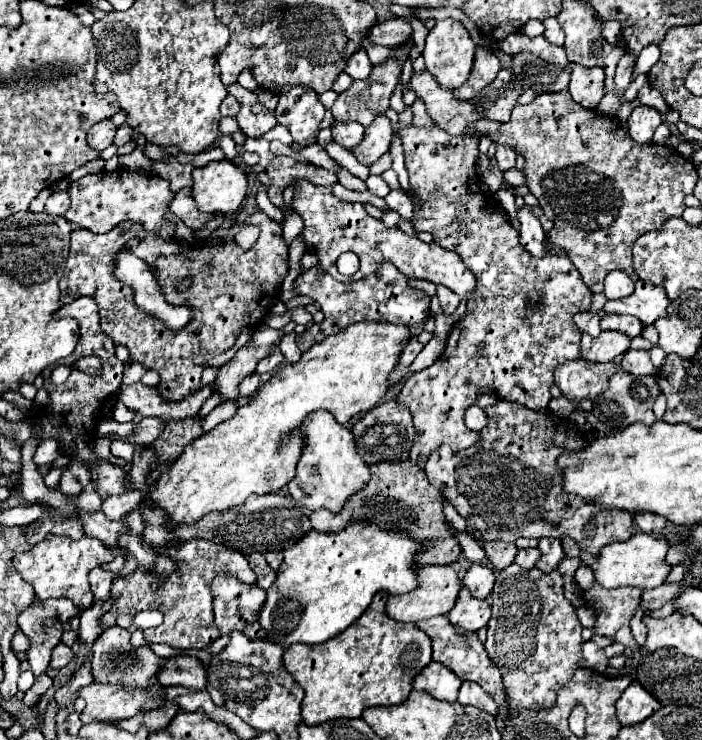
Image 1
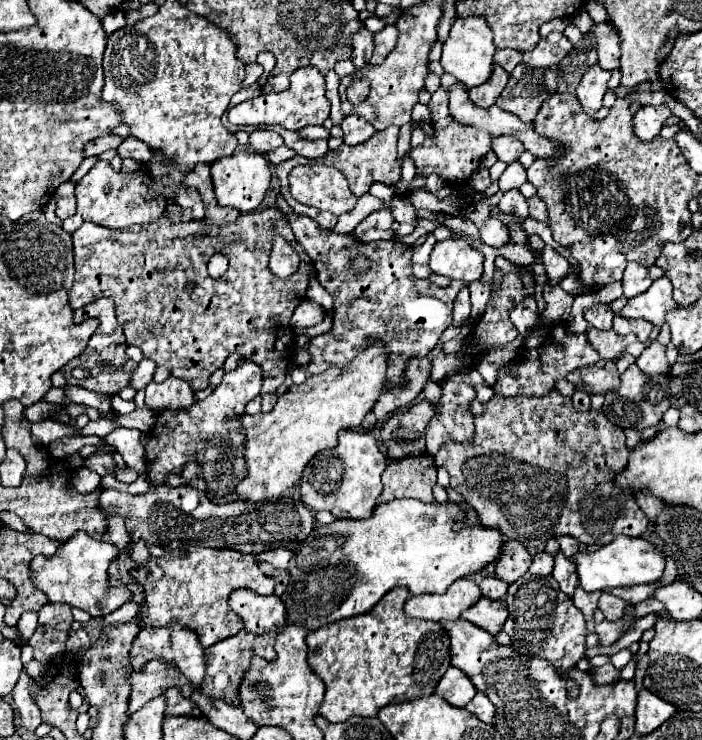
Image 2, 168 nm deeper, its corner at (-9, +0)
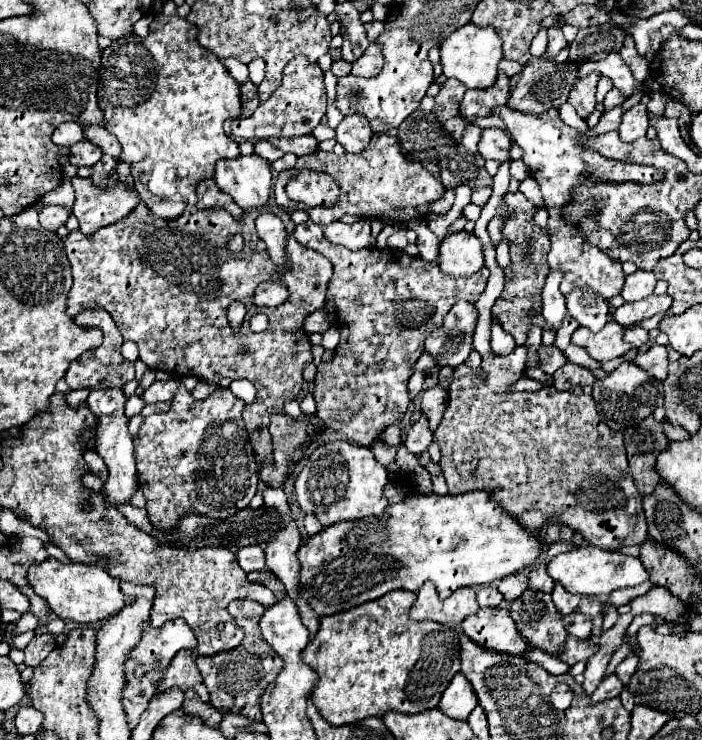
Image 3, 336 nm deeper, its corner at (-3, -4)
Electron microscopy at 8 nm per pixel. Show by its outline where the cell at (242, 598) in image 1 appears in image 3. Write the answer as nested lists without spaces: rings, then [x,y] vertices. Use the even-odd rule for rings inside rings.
[[[233,600],[227,608],[227,612],[235,618],[235,622],[245,630],[243,642],[233,648],[231,652],[217,652],[217,656],[203,657],[197,656],[196,664],[207,684],[211,704],[217,710],[229,710],[235,714],[241,714],[251,720],[261,720],[261,710],[259,710],[259,696],[265,690],[269,682],[275,680],[279,674],[283,660],[265,644],[258,623],[265,613],[263,604],[257,604],[255,600]],[[249,674],[249,676],[245,676]]]

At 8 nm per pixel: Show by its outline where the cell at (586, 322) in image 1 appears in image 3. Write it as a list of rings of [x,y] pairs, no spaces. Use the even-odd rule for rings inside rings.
[[[573,290],[567,296],[567,310],[579,326],[599,332],[607,324],[607,302],[591,290]]]

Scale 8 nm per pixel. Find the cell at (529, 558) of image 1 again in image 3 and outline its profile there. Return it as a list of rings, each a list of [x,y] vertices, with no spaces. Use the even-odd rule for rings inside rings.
[[[535,564],[529,572],[529,586],[533,586],[533,590],[543,590],[543,592],[551,592],[553,590],[553,580],[549,580],[547,576],[547,564]]]

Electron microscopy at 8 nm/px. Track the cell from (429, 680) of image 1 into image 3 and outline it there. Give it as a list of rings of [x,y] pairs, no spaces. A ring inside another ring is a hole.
[[[457,672],[457,676],[453,676],[449,688],[445,688],[445,692],[441,694],[439,710],[451,718],[465,720],[475,706],[477,706],[477,696],[475,696],[469,680]]]

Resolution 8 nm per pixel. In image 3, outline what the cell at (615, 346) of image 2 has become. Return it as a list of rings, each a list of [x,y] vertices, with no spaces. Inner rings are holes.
[[[607,322],[597,334],[589,328],[577,328],[571,336],[571,342],[585,348],[587,354],[599,362],[619,358],[631,350],[631,346],[623,342],[623,328],[617,322]]]

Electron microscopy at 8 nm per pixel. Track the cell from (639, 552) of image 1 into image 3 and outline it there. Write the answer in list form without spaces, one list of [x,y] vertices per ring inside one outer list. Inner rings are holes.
[[[597,546],[573,548],[569,552],[557,554],[549,564],[547,572],[555,582],[561,582],[571,594],[593,594],[593,596],[609,596],[615,590],[643,584],[649,580],[639,558],[627,556],[619,550],[603,550]]]

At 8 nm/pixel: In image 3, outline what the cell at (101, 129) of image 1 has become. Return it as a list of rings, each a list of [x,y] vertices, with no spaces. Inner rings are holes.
[[[83,140],[83,142],[77,142],[77,144],[71,146],[71,158],[69,158],[69,162],[73,166],[77,166],[77,168],[81,168],[81,166],[93,166],[93,164],[97,164],[101,160],[101,156],[103,156],[101,148],[97,148],[95,144],[89,144],[87,140]]]

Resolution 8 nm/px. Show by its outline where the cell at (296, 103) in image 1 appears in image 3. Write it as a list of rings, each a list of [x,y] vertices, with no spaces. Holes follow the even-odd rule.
[[[297,56],[283,70],[283,82],[273,92],[273,96],[267,102],[259,104],[259,108],[251,116],[235,118],[231,124],[231,134],[237,140],[249,140],[249,138],[267,140],[273,136],[289,138],[289,136],[311,134],[325,114],[325,106],[327,106],[327,96],[325,96],[321,68],[309,62],[305,56]]]

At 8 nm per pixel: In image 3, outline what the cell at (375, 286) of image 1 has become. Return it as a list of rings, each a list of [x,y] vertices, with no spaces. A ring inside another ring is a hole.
[[[311,220],[297,224],[293,230],[293,238],[305,248],[317,250],[333,264],[333,276],[327,288],[327,302],[335,306],[341,340],[335,348],[333,358],[317,366],[317,374],[313,380],[315,386],[313,398],[317,402],[317,416],[327,424],[327,428],[341,430],[349,442],[355,442],[359,446],[371,446],[375,436],[381,430],[385,430],[389,424],[399,420],[411,402],[407,392],[407,380],[413,374],[417,358],[423,354],[425,336],[441,328],[445,314],[457,300],[467,300],[471,304],[477,302],[479,294],[487,284],[489,270],[481,268],[477,274],[457,280],[445,276],[437,264],[425,262],[421,258],[411,258],[403,250],[393,250],[393,248],[349,250],[345,246],[329,242],[323,234],[323,228]]]

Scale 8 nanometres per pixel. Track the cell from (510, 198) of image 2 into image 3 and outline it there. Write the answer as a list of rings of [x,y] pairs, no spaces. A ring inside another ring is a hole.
[[[497,214],[491,218],[489,222],[489,236],[491,236],[491,242],[497,244],[501,240],[501,230],[503,230],[503,222],[505,222],[505,216],[503,214]]]

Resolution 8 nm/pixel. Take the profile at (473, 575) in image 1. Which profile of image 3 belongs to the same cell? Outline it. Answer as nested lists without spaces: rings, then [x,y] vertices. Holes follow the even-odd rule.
[[[495,584],[491,586],[481,586],[477,588],[477,600],[479,600],[479,606],[491,606],[491,608],[497,608],[497,606],[503,606],[505,598],[501,596],[501,592],[497,590]]]

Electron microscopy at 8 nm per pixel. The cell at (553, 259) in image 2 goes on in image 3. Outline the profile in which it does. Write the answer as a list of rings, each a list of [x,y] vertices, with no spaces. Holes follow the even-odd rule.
[[[551,272],[545,280],[543,292],[541,292],[541,300],[543,300],[543,318],[547,322],[549,328],[557,330],[561,326],[561,320],[567,314],[565,308],[565,296],[559,292],[559,284],[561,284],[561,272]]]

